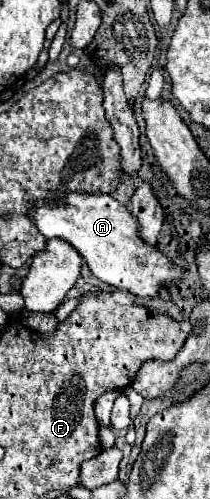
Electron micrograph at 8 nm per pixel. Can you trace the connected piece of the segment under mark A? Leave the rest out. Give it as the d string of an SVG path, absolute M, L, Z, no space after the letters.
M68 192L66 194L66 208L50 208L50 210L44 210L48 204L44 202L42 206L34 206L28 216L30 220L34 222L34 226L40 230L40 234L44 234L46 238L62 238L66 240L68 244L72 244L78 254L86 260L90 272L106 282L106 284L112 284L114 288L120 288L120 290L128 290L136 296L144 296L144 298L150 298L150 296L156 296L158 290L162 286L166 286L168 282L174 282L182 276L182 272L178 268L174 268L174 264L162 254L158 252L156 248L152 246L146 246L140 238L138 238L138 222L136 218L130 214L130 210L120 204L118 200L114 200L110 194L84 194L84 192Z

